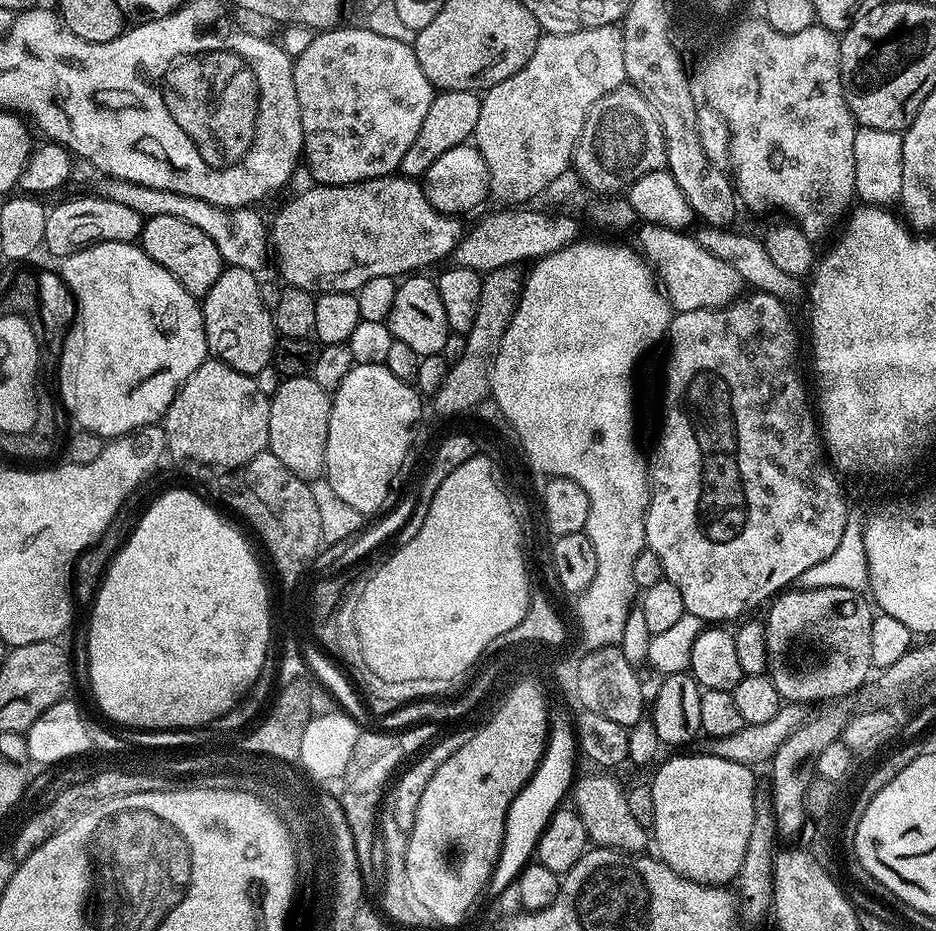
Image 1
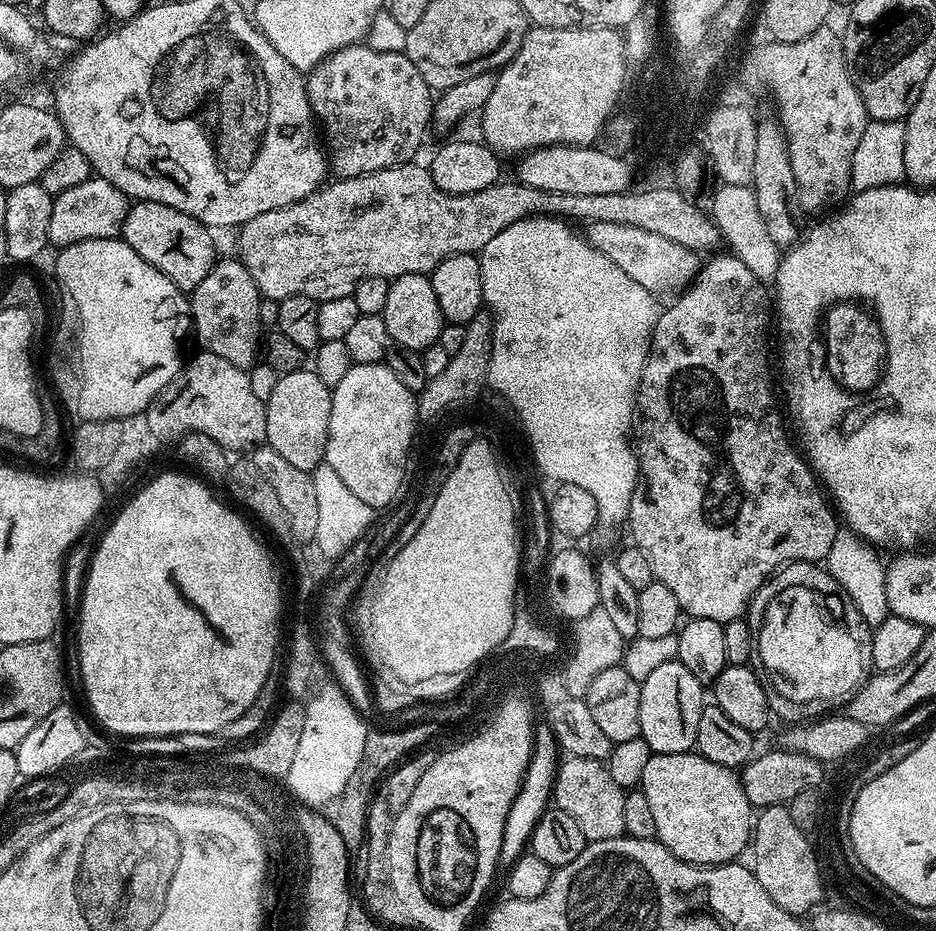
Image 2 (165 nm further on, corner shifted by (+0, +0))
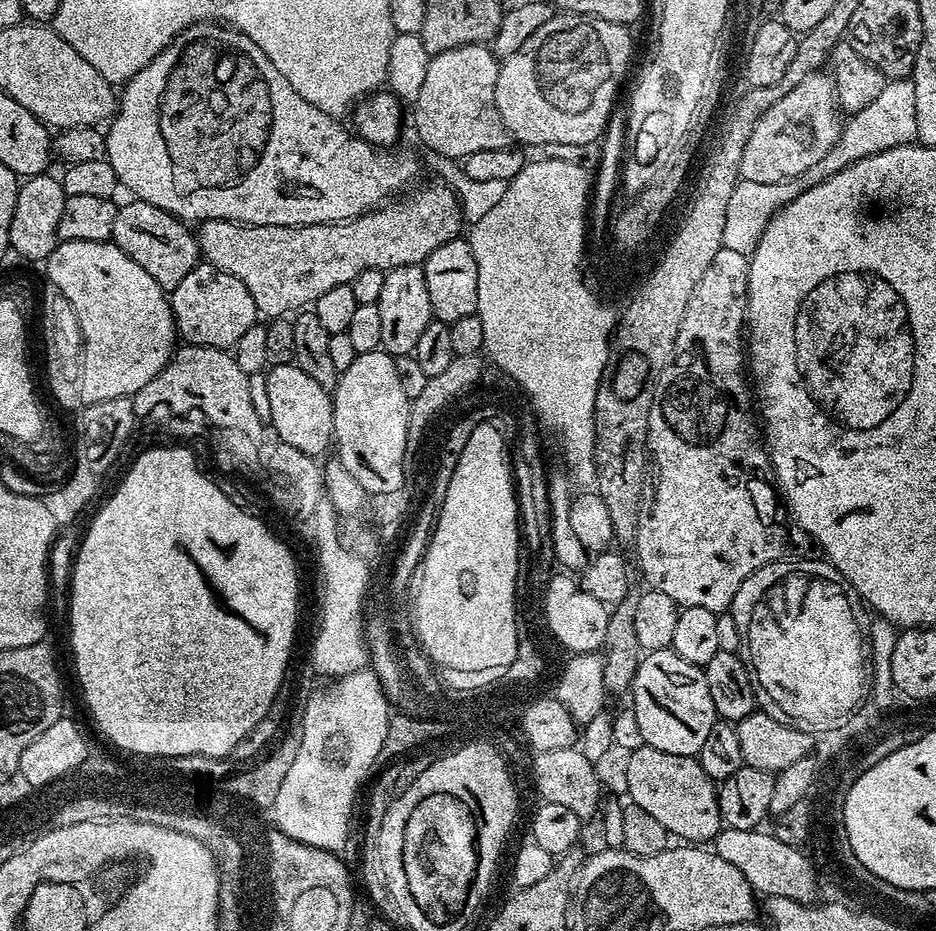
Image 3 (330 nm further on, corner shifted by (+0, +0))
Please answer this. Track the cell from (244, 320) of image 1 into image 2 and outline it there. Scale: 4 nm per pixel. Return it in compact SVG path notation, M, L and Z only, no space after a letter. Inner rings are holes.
M217 259L210 274L206 274L206 278L202 278L202 282L198 282L198 286L190 294L194 340L196 336L197 342L200 343L199 347L203 351L218 354L218 358L226 358L226 362L234 362L234 366L239 368L251 369L252 365L257 363L258 349L262 344L262 331L260 332L262 318L258 314L261 299L254 278L250 278L250 270L246 270L246 266L240 263L239 259Z

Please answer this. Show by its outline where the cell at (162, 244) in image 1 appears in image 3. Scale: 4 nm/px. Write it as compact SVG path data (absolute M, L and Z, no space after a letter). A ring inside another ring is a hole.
M135 198L129 201L129 204L121 203L117 207L111 243L119 246L122 254L138 262L138 266L142 266L142 270L146 270L146 274L150 274L150 278L154 278L154 282L158 282L158 286L170 294L178 282L182 282L182 278L186 278L186 274L190 274L190 270L201 263L196 232L188 229L191 227L180 217L172 216L150 202Z

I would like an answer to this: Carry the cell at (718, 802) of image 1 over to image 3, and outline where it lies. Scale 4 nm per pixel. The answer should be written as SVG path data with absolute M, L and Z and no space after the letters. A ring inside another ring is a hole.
M643 747L627 753L628 765L624 768L624 780L628 783L628 800L642 806L657 822L662 822L673 837L681 836L684 842L712 842L722 831L720 807L716 801L717 785L702 770L699 759L694 756L666 754L657 748Z

